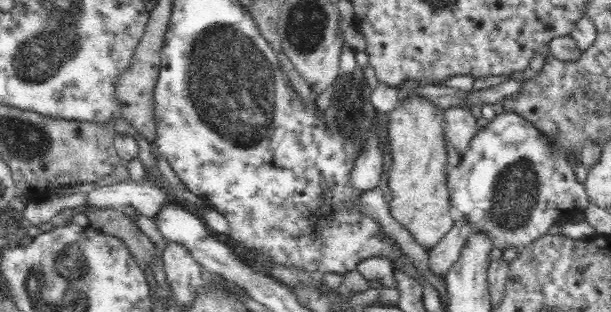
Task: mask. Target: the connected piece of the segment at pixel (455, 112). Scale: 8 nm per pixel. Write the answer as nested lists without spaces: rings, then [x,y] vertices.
[[[452,107],[446,111],[446,139],[453,150],[462,158],[474,137],[478,135],[478,118],[467,107]]]

